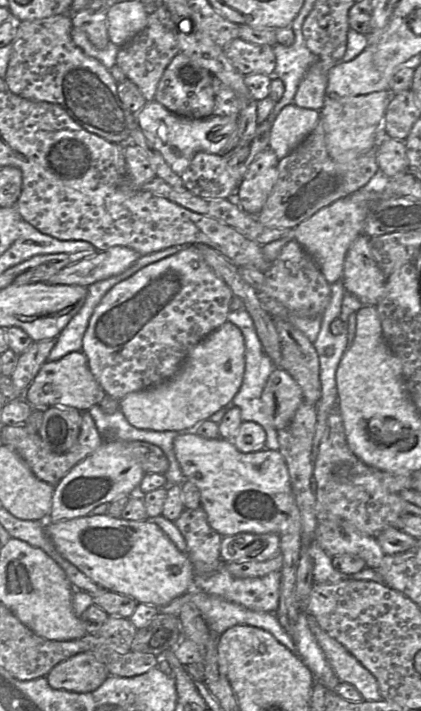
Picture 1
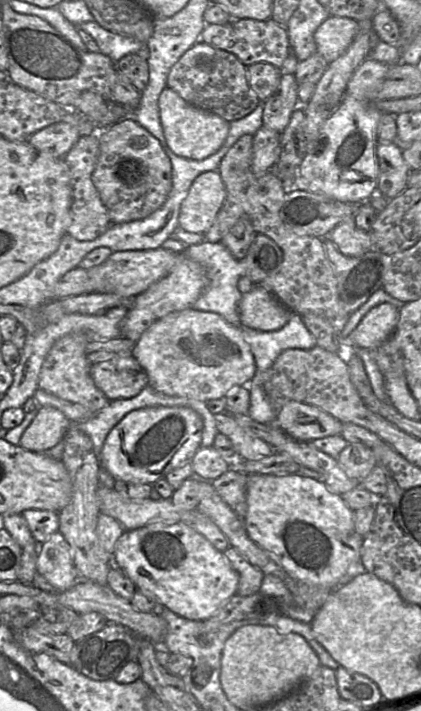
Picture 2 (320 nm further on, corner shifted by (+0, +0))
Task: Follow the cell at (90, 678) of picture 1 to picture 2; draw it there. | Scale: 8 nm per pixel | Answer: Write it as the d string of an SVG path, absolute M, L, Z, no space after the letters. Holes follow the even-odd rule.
M108 622L100 631L74 642L69 665L93 680L115 680L128 662L137 661L138 655L138 635L120 624Z

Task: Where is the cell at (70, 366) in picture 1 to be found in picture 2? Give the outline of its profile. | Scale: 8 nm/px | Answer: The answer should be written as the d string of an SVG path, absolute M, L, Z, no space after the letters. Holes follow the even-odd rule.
M132 355L94 363L90 375L109 401L132 398L148 385L146 372Z

